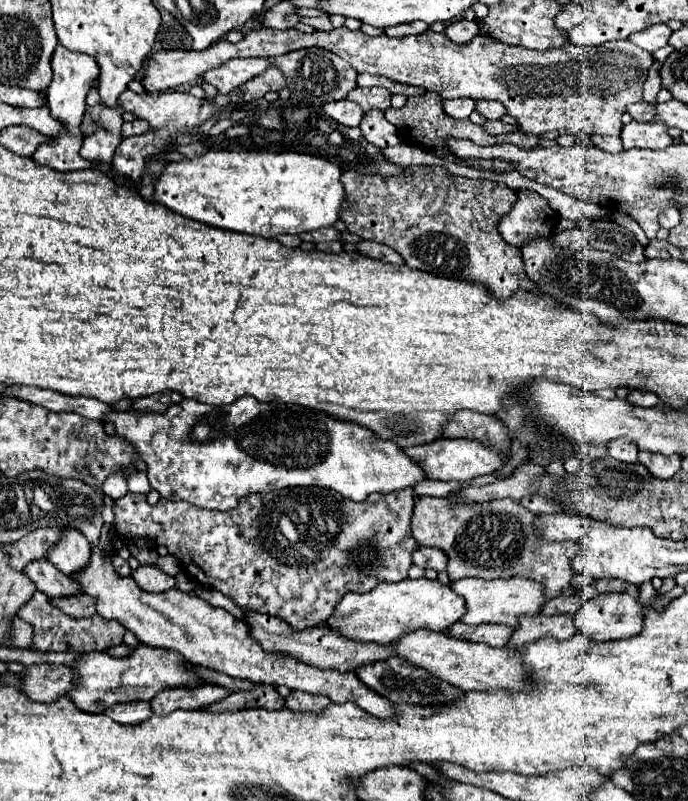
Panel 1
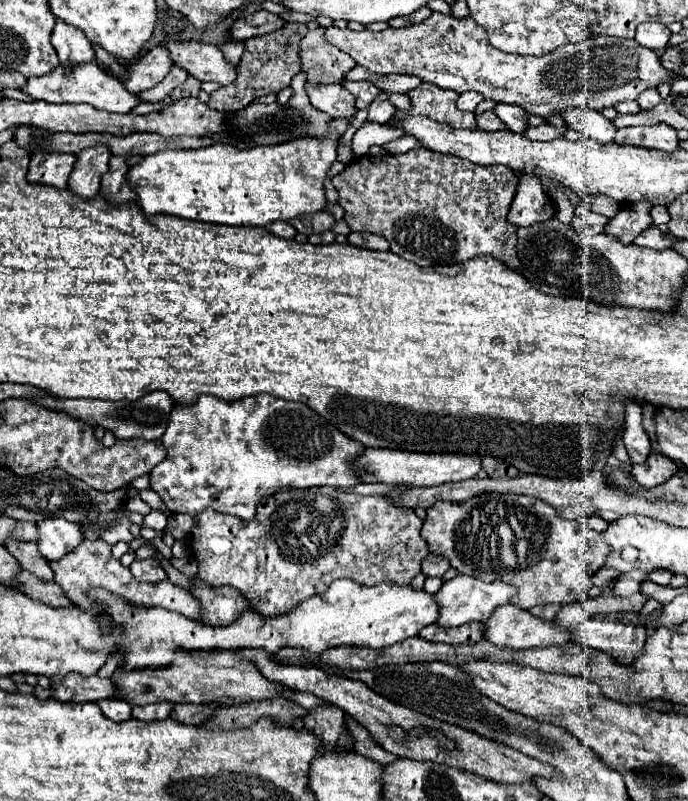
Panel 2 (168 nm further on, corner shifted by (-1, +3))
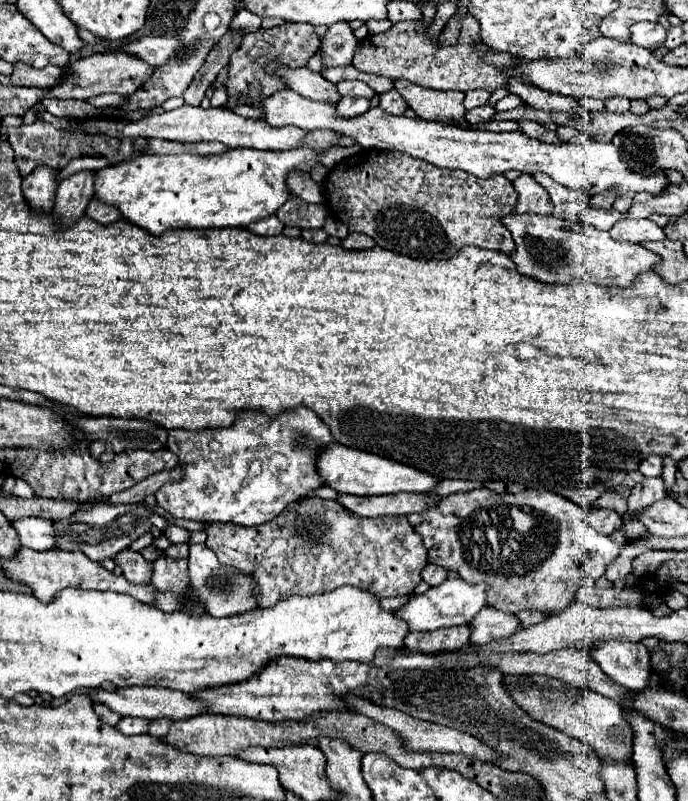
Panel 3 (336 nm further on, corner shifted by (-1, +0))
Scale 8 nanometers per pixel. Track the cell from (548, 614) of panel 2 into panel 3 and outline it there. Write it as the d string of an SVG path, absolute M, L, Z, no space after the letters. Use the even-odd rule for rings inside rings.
M522 610L522 612L518 612L516 616L518 616L518 620L520 620L522 628L534 626L534 624L538 624L538 622L542 622L542 620L546 618L546 614L544 614L544 612L534 612L534 610Z

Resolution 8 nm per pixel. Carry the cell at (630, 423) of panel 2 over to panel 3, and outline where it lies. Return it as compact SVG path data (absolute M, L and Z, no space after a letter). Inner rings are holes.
M660 456L646 458L646 462L640 462L638 470L640 470L644 476L658 476L658 474L662 474L662 458L660 458Z

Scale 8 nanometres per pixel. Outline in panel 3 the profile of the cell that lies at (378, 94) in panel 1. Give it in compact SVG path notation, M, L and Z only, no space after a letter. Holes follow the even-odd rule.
M346 80L346 82L340 82L336 88L342 96L352 96L352 98L362 96L362 98L368 98L368 100L372 100L376 96L376 92L360 80Z

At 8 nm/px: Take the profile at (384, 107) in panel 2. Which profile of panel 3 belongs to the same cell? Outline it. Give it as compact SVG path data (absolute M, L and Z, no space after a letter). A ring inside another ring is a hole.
M390 90L390 92L384 92L380 94L380 104L378 104L384 112L388 114L394 114L394 116L400 116L404 114L404 110L408 108L406 100L400 96L398 90Z

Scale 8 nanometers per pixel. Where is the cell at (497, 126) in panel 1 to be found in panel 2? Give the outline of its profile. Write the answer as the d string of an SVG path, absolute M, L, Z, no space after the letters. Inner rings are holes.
M494 111L476 113L476 123L484 131L500 131L500 129L504 129L504 123L498 119L498 115Z

